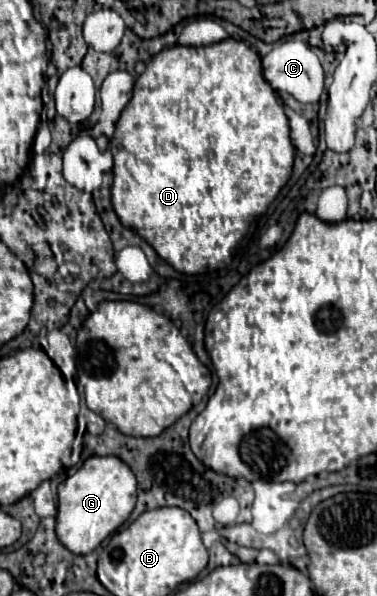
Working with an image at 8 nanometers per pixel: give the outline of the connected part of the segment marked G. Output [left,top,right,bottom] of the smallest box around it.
[55,457,137,555]

